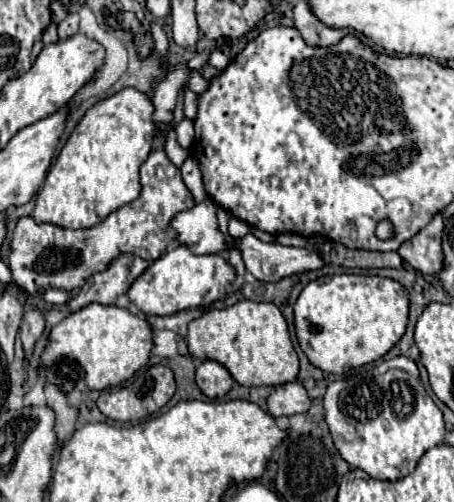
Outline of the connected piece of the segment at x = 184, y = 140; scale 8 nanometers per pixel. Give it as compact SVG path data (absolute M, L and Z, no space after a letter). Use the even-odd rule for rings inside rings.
M183 118L176 127L177 141L184 148L189 149L194 140L194 124L193 120Z

